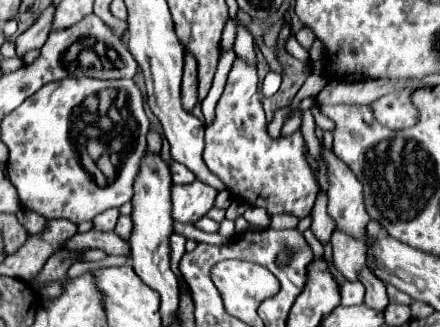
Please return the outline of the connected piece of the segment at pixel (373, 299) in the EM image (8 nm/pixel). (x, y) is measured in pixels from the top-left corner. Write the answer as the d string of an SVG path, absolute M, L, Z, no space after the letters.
M364 267L364 269L358 273L358 281L366 287L366 299L364 299L364 303L366 303L366 305L372 305L374 309L384 311L384 307L388 305L388 297L386 297L386 287L384 287L384 283L382 283L368 267Z

